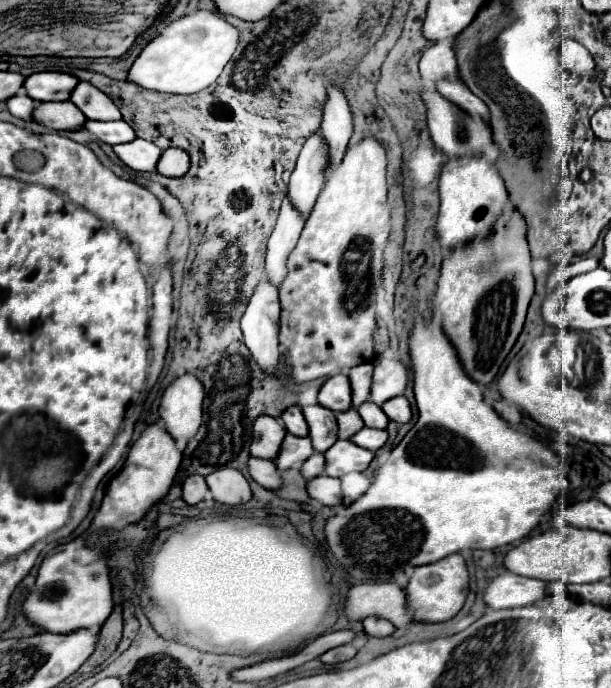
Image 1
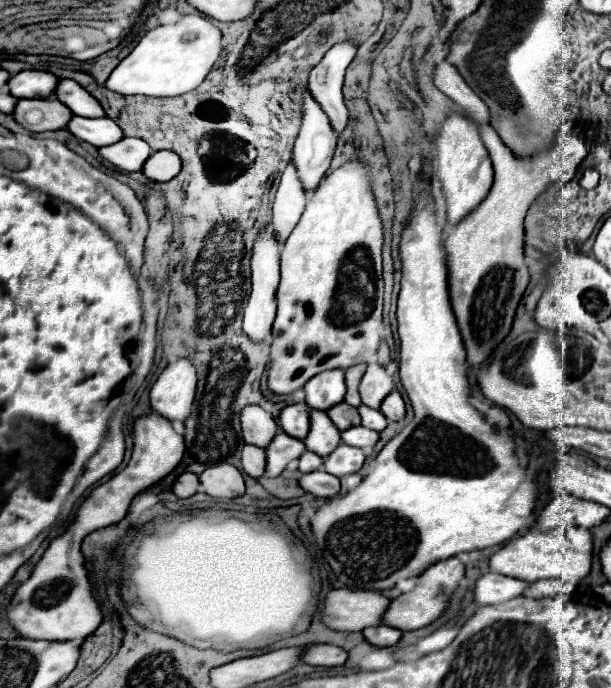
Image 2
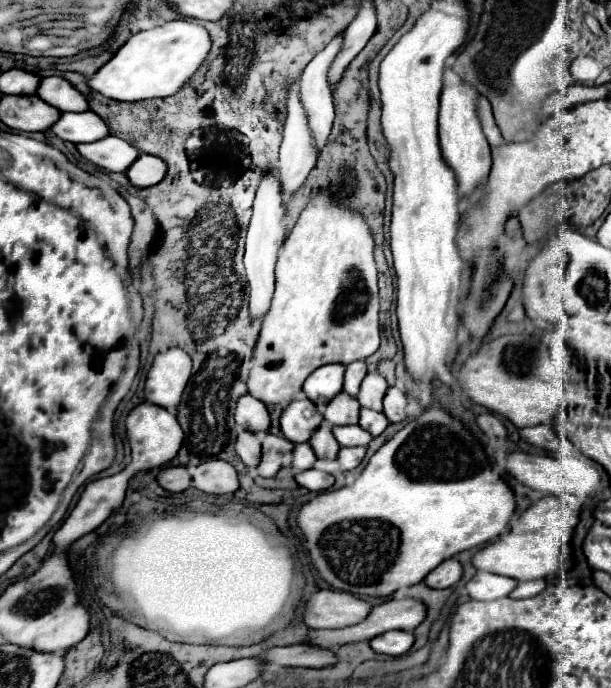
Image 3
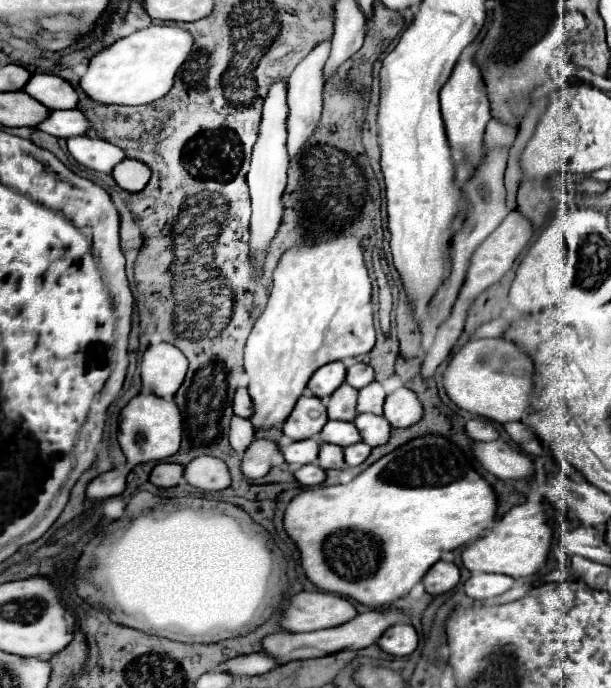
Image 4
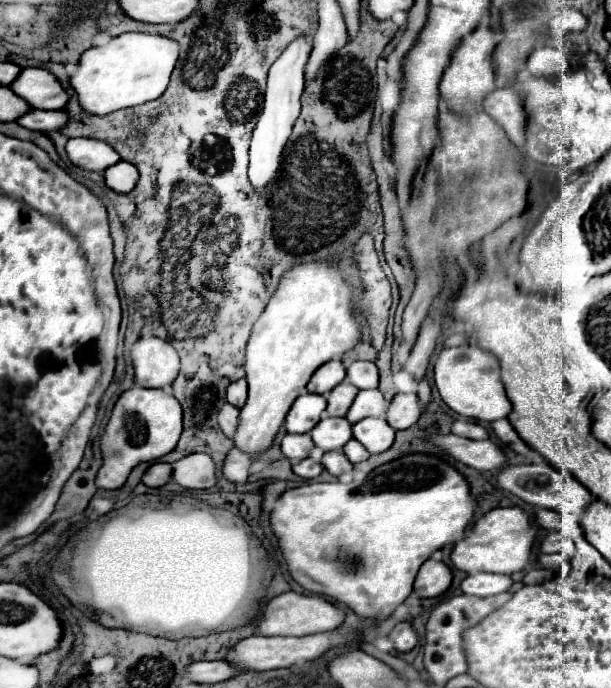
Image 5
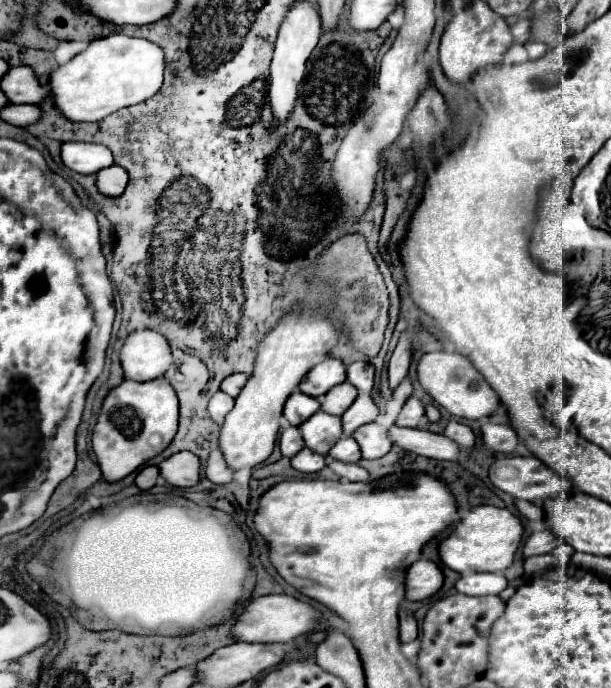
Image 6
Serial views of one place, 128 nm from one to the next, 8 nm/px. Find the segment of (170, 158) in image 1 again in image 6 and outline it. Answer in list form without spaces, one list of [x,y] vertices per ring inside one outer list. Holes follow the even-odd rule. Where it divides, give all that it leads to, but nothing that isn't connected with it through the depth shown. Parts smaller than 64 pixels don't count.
[[[116,164],[102,168],[96,174],[96,186],[104,196],[112,196],[112,198],[120,196],[124,192],[126,184],[128,184],[128,174],[124,168],[120,168]]]

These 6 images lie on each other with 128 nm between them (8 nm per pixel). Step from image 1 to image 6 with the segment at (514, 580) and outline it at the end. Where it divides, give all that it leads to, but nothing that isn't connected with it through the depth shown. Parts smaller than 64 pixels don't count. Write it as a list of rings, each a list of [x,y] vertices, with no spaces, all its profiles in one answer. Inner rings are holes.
[[[468,572],[460,574],[460,580],[456,582],[456,590],[466,596],[488,596],[488,594],[500,594],[508,580],[502,572]]]

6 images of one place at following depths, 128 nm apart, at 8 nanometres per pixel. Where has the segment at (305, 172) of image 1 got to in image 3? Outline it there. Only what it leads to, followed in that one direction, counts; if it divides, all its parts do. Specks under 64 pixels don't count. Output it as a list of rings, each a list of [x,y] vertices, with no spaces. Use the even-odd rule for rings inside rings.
[[[344,32],[338,34],[318,56],[312,58],[312,62],[304,68],[304,74],[300,78],[300,96],[308,110],[308,122],[310,130],[316,138],[316,148],[322,150],[322,146],[328,142],[332,120],[334,120],[334,104],[332,104],[332,90],[328,84],[328,68],[332,60],[338,56],[344,42]]]

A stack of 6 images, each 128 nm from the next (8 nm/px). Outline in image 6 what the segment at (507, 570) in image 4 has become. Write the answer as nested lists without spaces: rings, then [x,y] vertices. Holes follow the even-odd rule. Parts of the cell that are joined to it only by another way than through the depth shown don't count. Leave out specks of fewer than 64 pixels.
[[[474,506],[454,526],[452,534],[440,542],[438,554],[442,564],[460,574],[502,572],[512,564],[514,554],[522,542],[522,532],[524,530],[520,520],[510,510],[496,506]]]

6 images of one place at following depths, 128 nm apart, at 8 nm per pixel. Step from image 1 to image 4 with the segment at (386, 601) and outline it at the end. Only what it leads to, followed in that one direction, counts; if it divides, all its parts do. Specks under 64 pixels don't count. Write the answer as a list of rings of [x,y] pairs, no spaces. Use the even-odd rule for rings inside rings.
[[[298,592],[290,596],[280,626],[286,632],[310,632],[340,626],[356,616],[354,606],[330,592]]]

